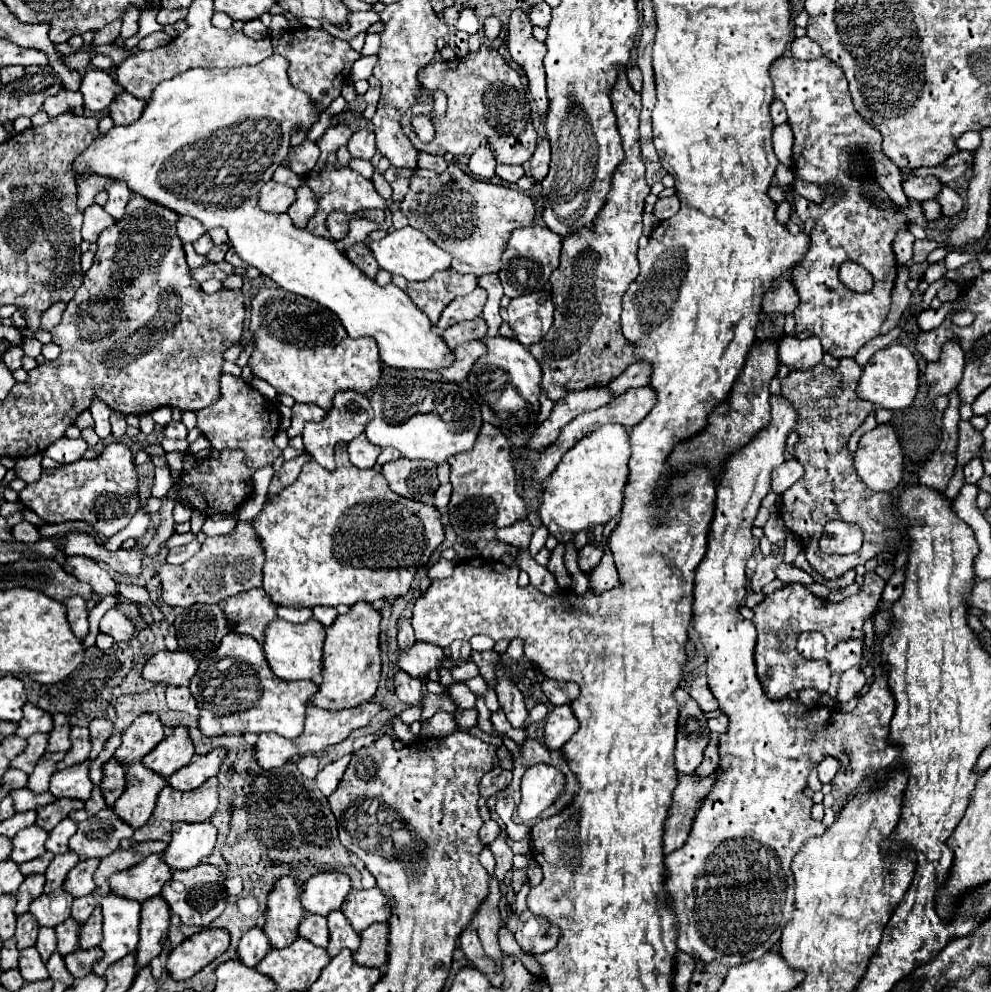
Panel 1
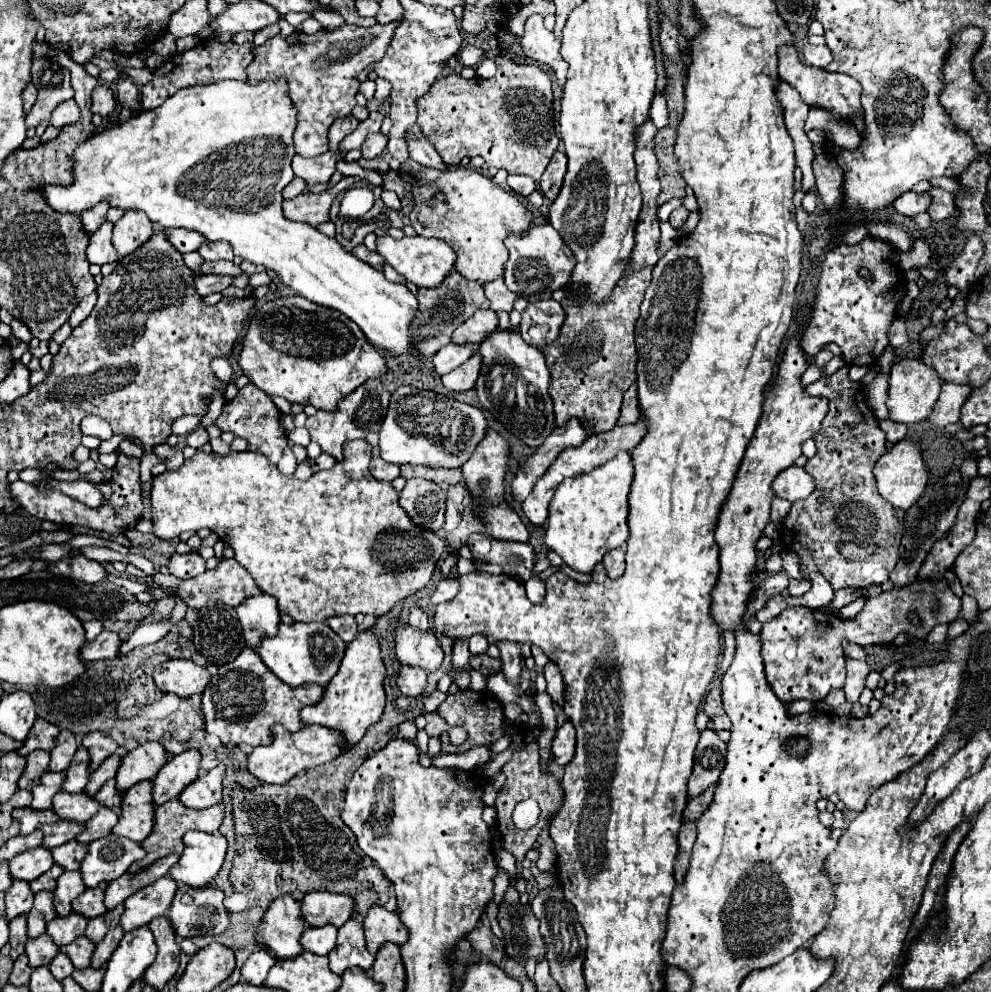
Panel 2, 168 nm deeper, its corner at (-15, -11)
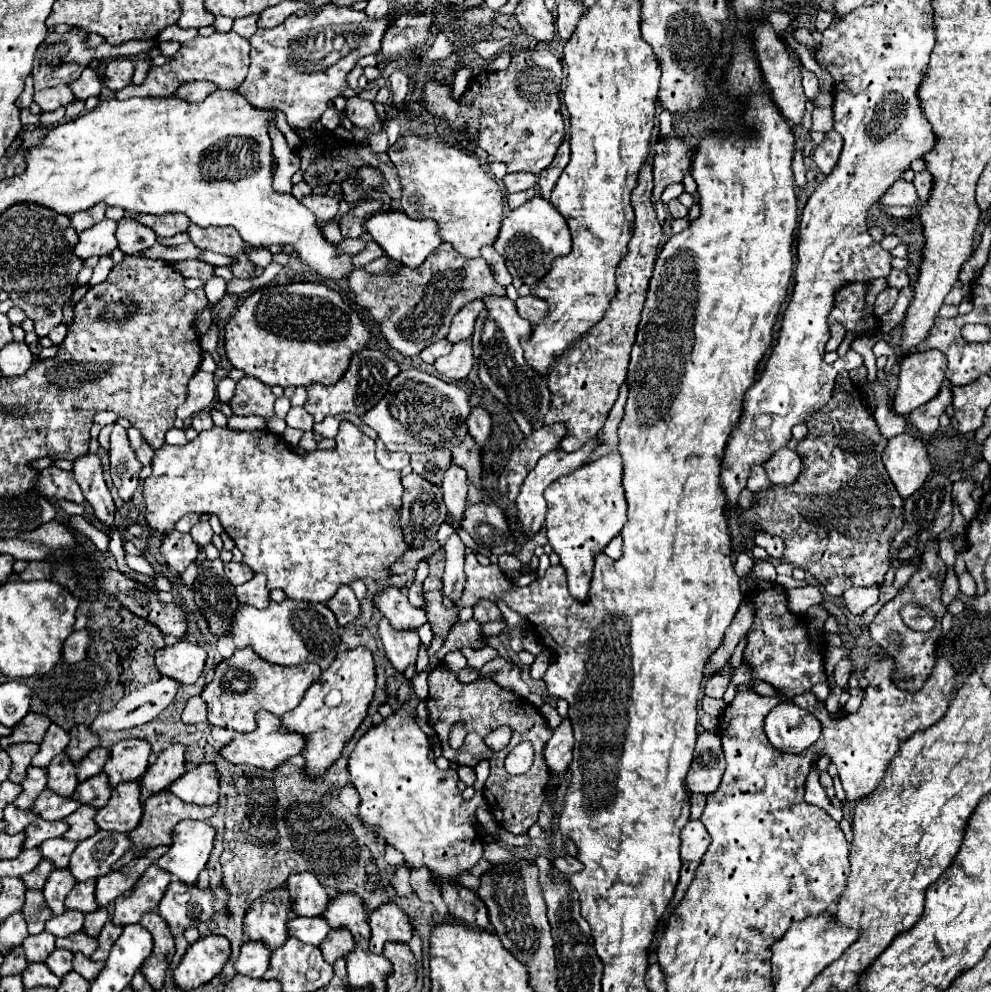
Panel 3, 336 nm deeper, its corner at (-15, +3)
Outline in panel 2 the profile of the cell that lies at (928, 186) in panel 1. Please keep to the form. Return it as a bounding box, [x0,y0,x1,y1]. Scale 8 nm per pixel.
[894,192,932,216]

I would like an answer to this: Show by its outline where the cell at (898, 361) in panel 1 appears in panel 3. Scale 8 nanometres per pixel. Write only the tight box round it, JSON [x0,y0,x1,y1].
[894,350,946,414]

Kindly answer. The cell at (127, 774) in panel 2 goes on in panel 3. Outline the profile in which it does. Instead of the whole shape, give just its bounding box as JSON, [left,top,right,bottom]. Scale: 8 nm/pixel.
[102,740,150,788]

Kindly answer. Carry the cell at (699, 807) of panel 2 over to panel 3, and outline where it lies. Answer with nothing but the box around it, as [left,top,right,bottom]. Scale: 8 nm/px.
[690,794,706,820]

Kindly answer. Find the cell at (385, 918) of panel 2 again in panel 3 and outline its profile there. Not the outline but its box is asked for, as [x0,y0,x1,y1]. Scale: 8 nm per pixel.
[370,904,412,954]

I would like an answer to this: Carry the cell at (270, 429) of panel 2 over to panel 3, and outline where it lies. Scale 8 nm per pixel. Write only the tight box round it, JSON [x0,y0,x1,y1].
[228,376,274,416]

